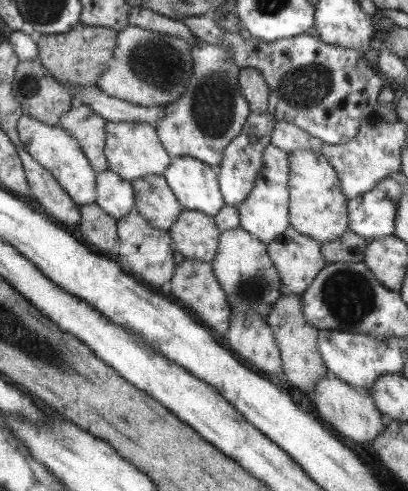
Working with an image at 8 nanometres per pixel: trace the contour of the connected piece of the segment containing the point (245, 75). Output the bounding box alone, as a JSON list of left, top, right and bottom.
[237,67,269,113]

